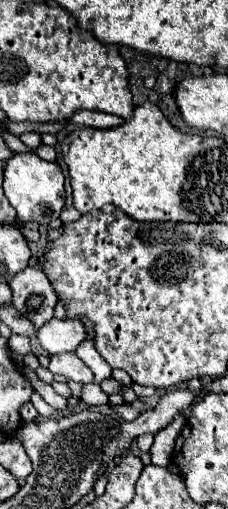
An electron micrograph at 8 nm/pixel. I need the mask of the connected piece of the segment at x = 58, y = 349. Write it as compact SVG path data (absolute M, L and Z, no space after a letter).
M52 318L38 330L38 340L48 354L76 352L76 348L86 340L86 328L80 320Z

